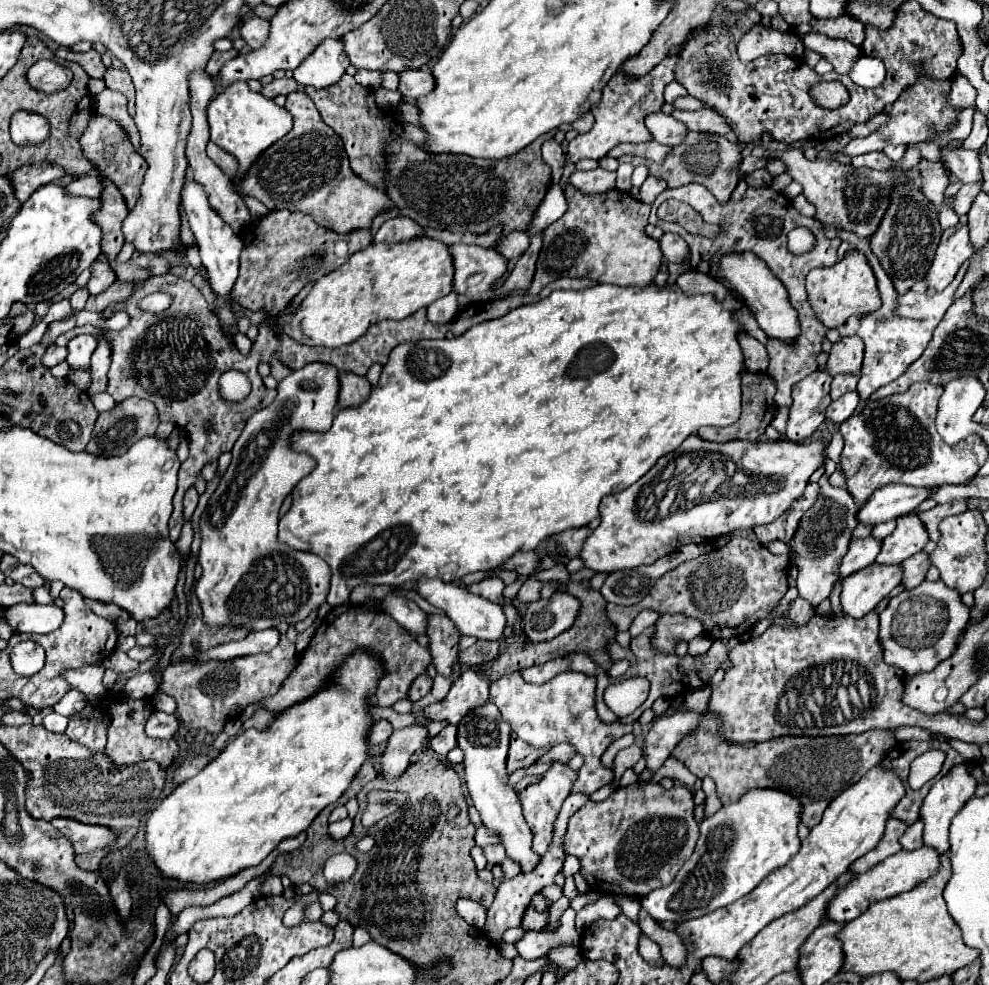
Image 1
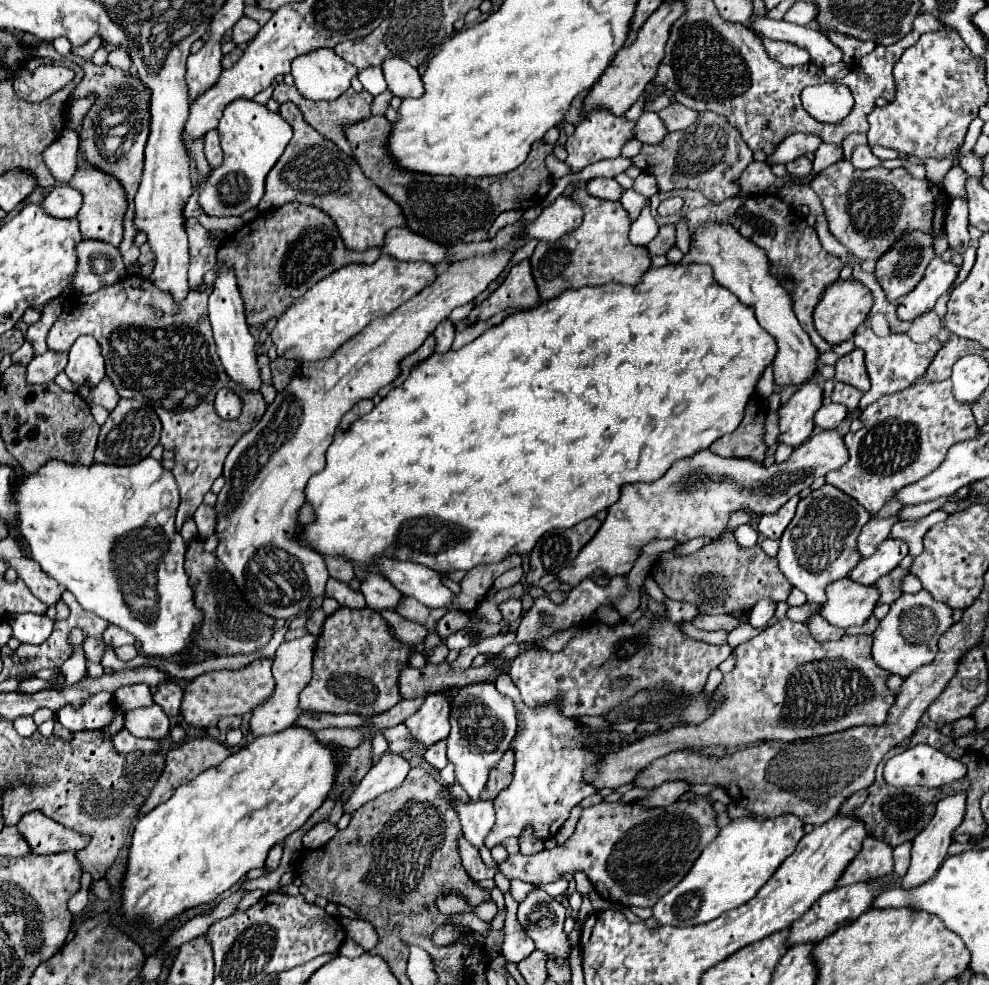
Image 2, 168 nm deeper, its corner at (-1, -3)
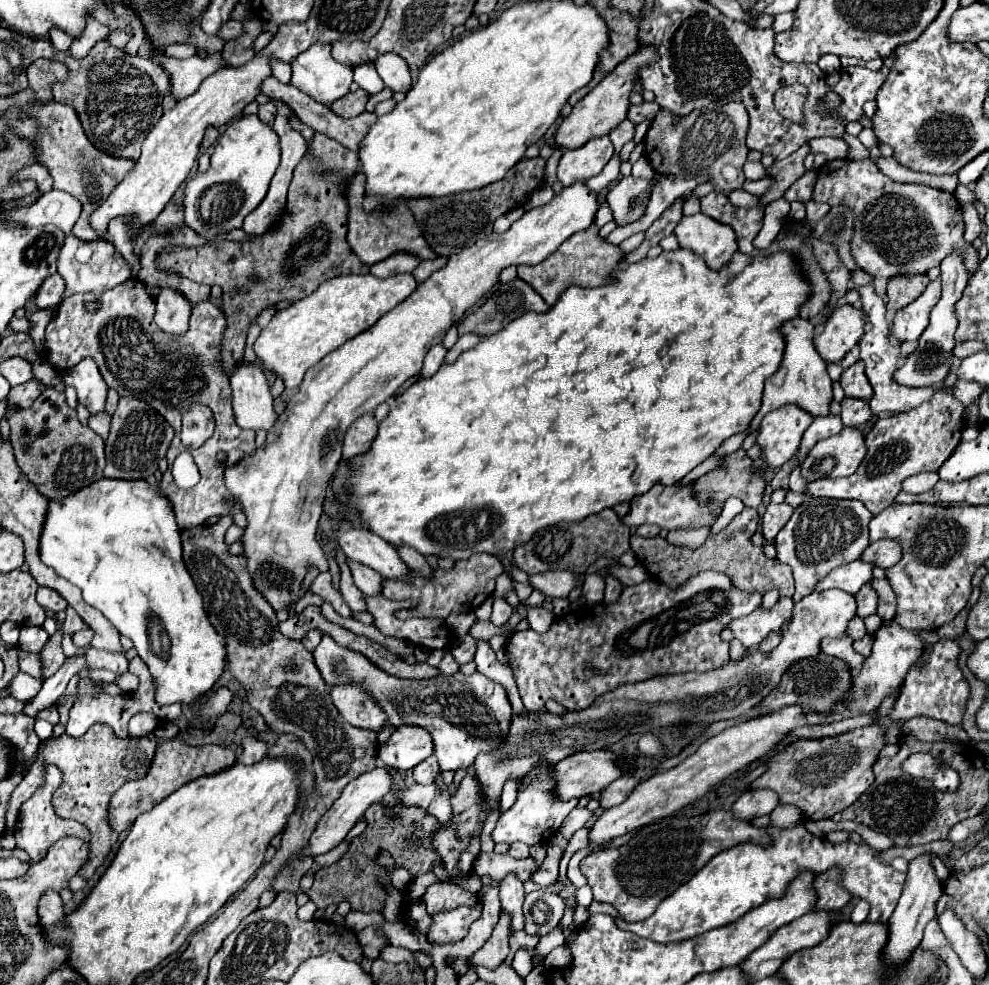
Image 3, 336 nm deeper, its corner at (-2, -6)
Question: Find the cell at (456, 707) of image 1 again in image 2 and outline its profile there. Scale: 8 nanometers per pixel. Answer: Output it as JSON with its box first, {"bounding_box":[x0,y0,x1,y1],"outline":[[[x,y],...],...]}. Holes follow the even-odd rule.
{"bounding_box":[405,692,453,746],"outline":[[[437,692],[425,698],[421,710],[405,720],[405,726],[411,730],[415,740],[419,740],[423,746],[431,746],[437,740],[443,740],[449,736],[451,724],[449,724],[449,712],[453,696],[447,692]]]}

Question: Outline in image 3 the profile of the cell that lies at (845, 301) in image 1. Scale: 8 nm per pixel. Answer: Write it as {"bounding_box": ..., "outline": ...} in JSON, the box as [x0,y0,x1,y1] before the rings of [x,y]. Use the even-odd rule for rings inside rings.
{"bounding_box":[814,305,862,363],"outline":[[[842,305],[830,315],[824,331],[814,337],[814,345],[826,363],[840,363],[844,355],[860,341],[862,335],[862,311],[852,305]]]}

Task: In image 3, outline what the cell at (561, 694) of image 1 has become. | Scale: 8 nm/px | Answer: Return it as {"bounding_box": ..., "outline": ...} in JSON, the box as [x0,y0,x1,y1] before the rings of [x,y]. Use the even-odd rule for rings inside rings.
{"bounding_box":[494,765,578,845],"outline":[[[544,765],[544,767],[536,767],[536,771],[532,771],[528,775],[528,779],[522,781],[522,791],[518,793],[518,799],[516,803],[500,815],[496,827],[494,827],[494,841],[496,843],[514,843],[514,841],[522,841],[526,845],[536,845],[536,843],[542,843],[546,841],[548,837],[552,837],[560,823],[566,819],[566,815],[578,805],[576,799],[570,799],[570,801],[554,801],[552,799],[552,783],[548,783],[548,775],[544,775],[544,771],[548,771],[550,765]]]}

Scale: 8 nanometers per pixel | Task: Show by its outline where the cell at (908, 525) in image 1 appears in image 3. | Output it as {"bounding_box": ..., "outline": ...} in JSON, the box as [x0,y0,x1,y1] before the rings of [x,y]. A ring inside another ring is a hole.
{"bounding_box":[814,559,872,595],"outline":[[[860,559],[846,563],[842,567],[836,567],[834,571],[830,571],[818,585],[814,591],[826,591],[826,589],[842,589],[850,595],[856,595],[856,591],[868,583],[872,579],[872,563],[864,563]]]}

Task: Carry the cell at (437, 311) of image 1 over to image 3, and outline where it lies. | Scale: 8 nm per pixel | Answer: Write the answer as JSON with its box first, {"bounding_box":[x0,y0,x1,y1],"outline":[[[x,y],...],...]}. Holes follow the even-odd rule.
{"bounding_box":[422,345,446,379],"outline":[[[434,345],[434,347],[428,351],[428,355],[426,355],[426,359],[424,359],[424,367],[422,367],[422,377],[424,377],[424,379],[426,379],[426,377],[432,377],[432,375],[440,369],[440,365],[444,363],[444,355],[446,355],[444,345]]]}

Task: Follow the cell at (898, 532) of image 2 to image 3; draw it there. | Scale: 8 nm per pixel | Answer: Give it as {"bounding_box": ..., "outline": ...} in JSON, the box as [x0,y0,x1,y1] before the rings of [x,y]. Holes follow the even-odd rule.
{"bounding_box":[860,539,900,569],"outline":[[[890,539],[870,543],[866,547],[866,551],[860,555],[860,559],[866,563],[872,563],[876,567],[888,569],[900,561],[900,545],[896,541],[890,541]]]}

